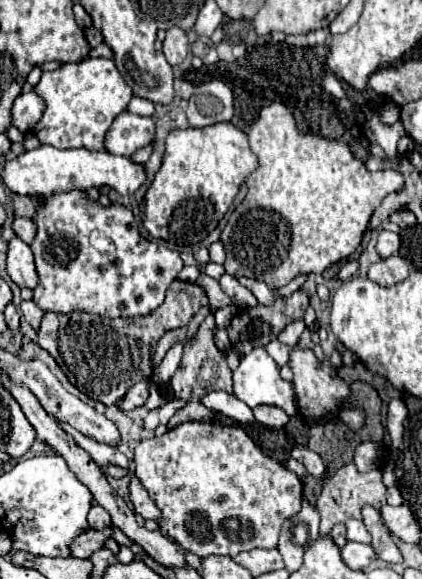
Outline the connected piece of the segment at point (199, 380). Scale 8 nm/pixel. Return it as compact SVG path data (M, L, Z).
M206 317L206 321L202 321L202 325L198 327L196 335L184 343L182 363L180 363L178 371L174 373L174 379L170 383L174 389L174 395L188 399L188 405L184 409L176 411L176 415L168 421L168 429L176 427L184 421L208 421L210 419L210 417L196 417L196 399L200 395L216 391L216 389L224 389L224 391L232 393L232 371L226 365L224 353L214 345L214 319L212 317Z

